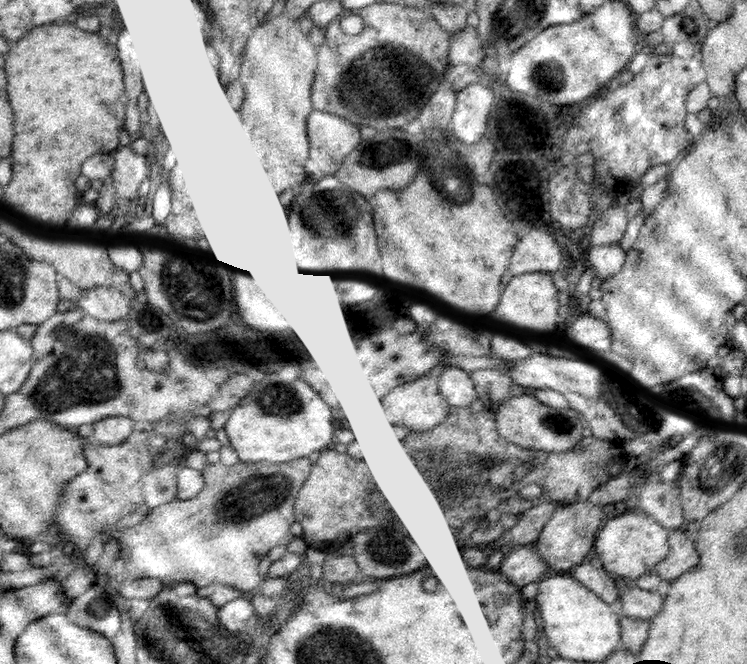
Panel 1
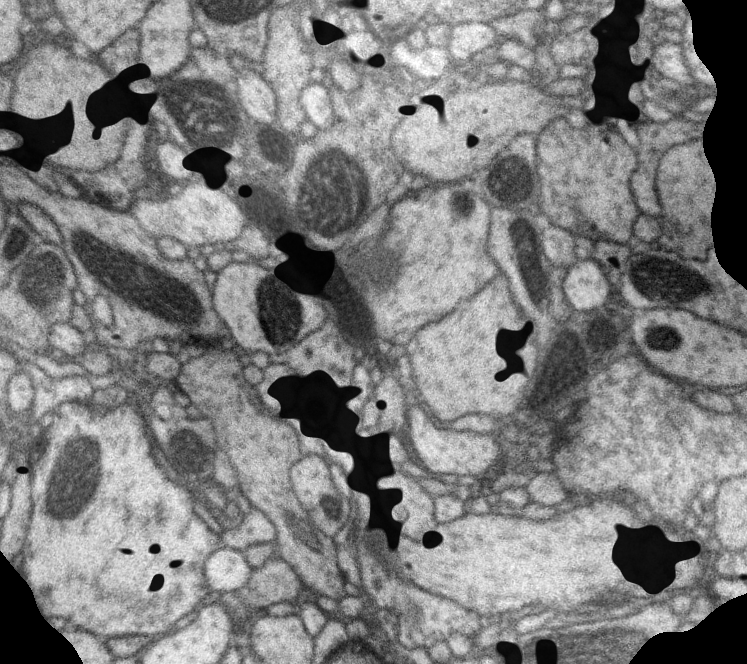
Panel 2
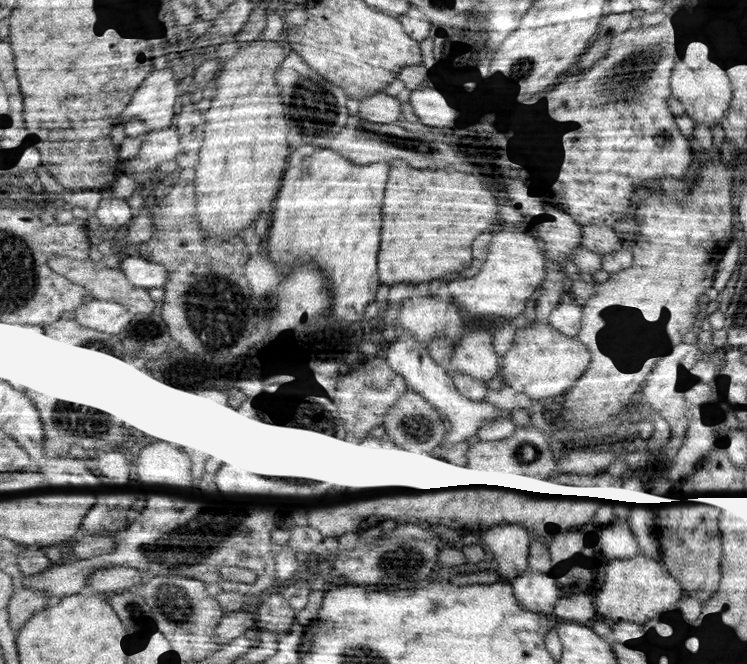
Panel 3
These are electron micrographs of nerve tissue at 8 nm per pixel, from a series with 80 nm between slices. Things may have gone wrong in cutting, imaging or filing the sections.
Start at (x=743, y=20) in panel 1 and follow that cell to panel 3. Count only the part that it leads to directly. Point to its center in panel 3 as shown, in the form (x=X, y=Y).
(x=701, y=82)

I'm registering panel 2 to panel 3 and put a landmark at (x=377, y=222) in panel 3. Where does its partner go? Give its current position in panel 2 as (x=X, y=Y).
(x=452, y=309)

